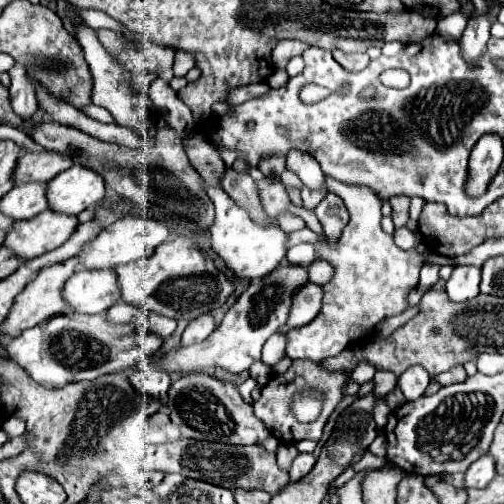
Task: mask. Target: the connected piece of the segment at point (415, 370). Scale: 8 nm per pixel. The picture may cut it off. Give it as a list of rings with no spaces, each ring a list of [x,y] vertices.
[[[411,365],[401,377],[399,377],[399,389],[403,391],[407,401],[415,401],[423,395],[425,387],[429,385],[431,377],[421,365]]]

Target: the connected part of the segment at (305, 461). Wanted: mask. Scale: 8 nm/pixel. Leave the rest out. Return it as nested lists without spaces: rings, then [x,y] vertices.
[[[309,453],[297,455],[297,459],[293,461],[293,467],[291,467],[291,471],[289,471],[291,481],[297,483],[301,477],[305,477],[305,475],[313,469],[313,465],[315,465],[315,457],[313,457],[313,455],[309,455]]]

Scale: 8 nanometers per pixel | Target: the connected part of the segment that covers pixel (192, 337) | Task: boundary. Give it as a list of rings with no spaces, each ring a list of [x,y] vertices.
[[[203,313],[203,315],[199,315],[199,319],[193,319],[193,321],[187,325],[187,329],[183,331],[181,345],[199,343],[199,341],[207,339],[213,329],[215,329],[215,317],[213,317],[211,313]]]

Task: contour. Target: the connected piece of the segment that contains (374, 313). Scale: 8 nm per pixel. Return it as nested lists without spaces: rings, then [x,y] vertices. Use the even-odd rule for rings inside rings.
[[[329,181],[329,189],[347,203],[347,211],[351,215],[339,241],[327,243],[325,237],[319,239],[319,235],[309,229],[289,235],[287,241],[287,245],[313,243],[319,257],[335,271],[331,281],[323,285],[323,305],[317,317],[287,333],[285,353],[291,359],[321,361],[325,357],[339,355],[347,345],[373,333],[379,321],[405,311],[407,297],[419,283],[419,269],[431,255],[429,249],[419,254],[414,249],[399,249],[393,243],[393,237],[381,229],[381,201],[369,187],[345,187],[343,183]]]

